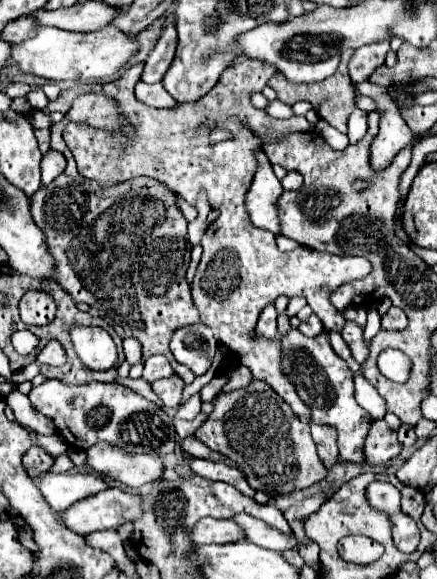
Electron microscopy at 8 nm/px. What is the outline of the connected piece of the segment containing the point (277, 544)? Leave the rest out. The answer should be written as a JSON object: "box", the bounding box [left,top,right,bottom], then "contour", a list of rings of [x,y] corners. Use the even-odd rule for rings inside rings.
{"box":[232,513,298,551],"contour":[[[238,513],[238,517],[232,517],[232,521],[238,521],[240,529],[244,529],[244,539],[254,545],[260,545],[260,547],[272,549],[272,551],[298,549],[296,537],[286,537],[280,531],[276,531],[274,527],[270,527],[268,523],[250,517],[248,513]]]}

